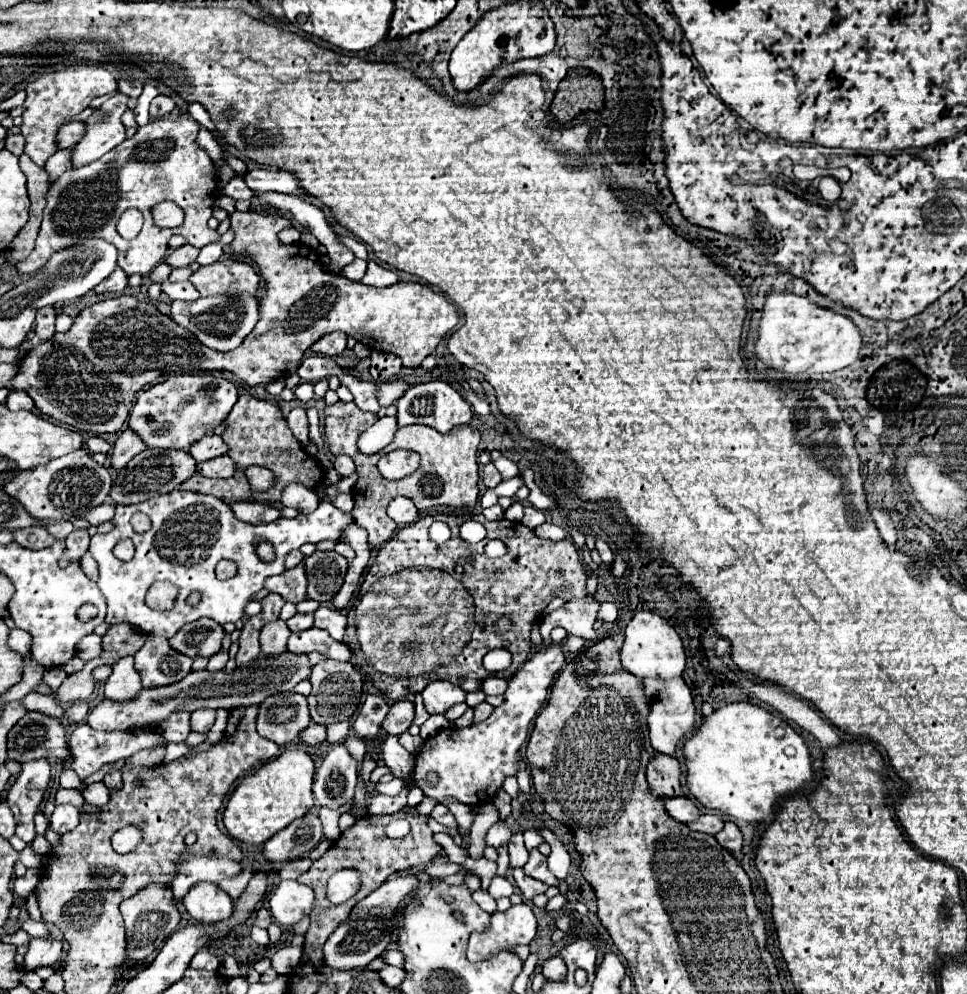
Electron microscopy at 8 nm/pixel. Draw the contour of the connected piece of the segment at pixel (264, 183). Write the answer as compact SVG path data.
M250 170L246 174L246 184L254 192L282 192L282 194L296 194L300 192L300 180L294 172L286 170Z

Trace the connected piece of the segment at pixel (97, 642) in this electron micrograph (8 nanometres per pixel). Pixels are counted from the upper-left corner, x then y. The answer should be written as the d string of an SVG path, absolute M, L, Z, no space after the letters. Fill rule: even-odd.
M88 634L86 638L82 638L82 642L78 642L78 654L84 662L90 662L94 658L100 658L104 652L102 648L102 638L96 634Z

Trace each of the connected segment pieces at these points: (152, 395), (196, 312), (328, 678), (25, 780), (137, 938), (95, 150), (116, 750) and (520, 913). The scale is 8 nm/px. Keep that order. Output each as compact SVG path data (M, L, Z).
M178 373L170 376L166 382L154 384L140 392L136 404L132 406L128 426L148 448L188 450L194 442L210 434L228 418L236 400L238 390L226 378L212 374Z
M242 294L242 296L210 296L210 298L198 298L196 302L180 302L176 300L172 304L170 318L190 330L198 340L214 350L228 352L242 344L242 340L252 332L254 324L258 322L258 298Z
M322 660L312 668L310 682L312 682L312 692L308 696L308 704L310 704L310 716L314 722L328 726L354 716L362 696L362 676L350 662Z
M46 758L22 764L22 772L8 790L6 804L10 806L16 820L16 836L24 842L32 842L36 836L34 814L38 812L40 800L50 780L50 764Z
M150 884L142 888L136 896L120 904L120 912L126 922L126 954L128 954L128 960L132 962L146 960L148 956L156 954L164 946L164 942L172 936L172 932L180 922L180 912L174 904L172 890L166 886Z
M118 92L86 120L86 136L74 146L76 148L72 156L74 168L98 160L100 156L104 156L106 152L110 152L112 148L126 140L120 116L126 112L128 100L130 98L126 94Z
M86 722L78 724L68 740L68 748L74 756L72 770L80 776L80 780L86 780L90 774L94 774L102 764L124 760L140 750L154 750L160 744L166 744L162 734L154 728L132 728L132 730L122 730L122 732L100 732L90 728Z
M512 906L506 912L492 914L490 930L472 934L468 940L468 958L490 958L496 950L512 950L516 944L530 944L536 936L536 916L528 906Z

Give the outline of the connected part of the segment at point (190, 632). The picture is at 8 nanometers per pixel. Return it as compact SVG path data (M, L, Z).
M200 618L196 622L182 626L178 634L170 638L170 646L190 658L196 656L210 658L220 652L224 636L226 632L218 622L210 618Z

